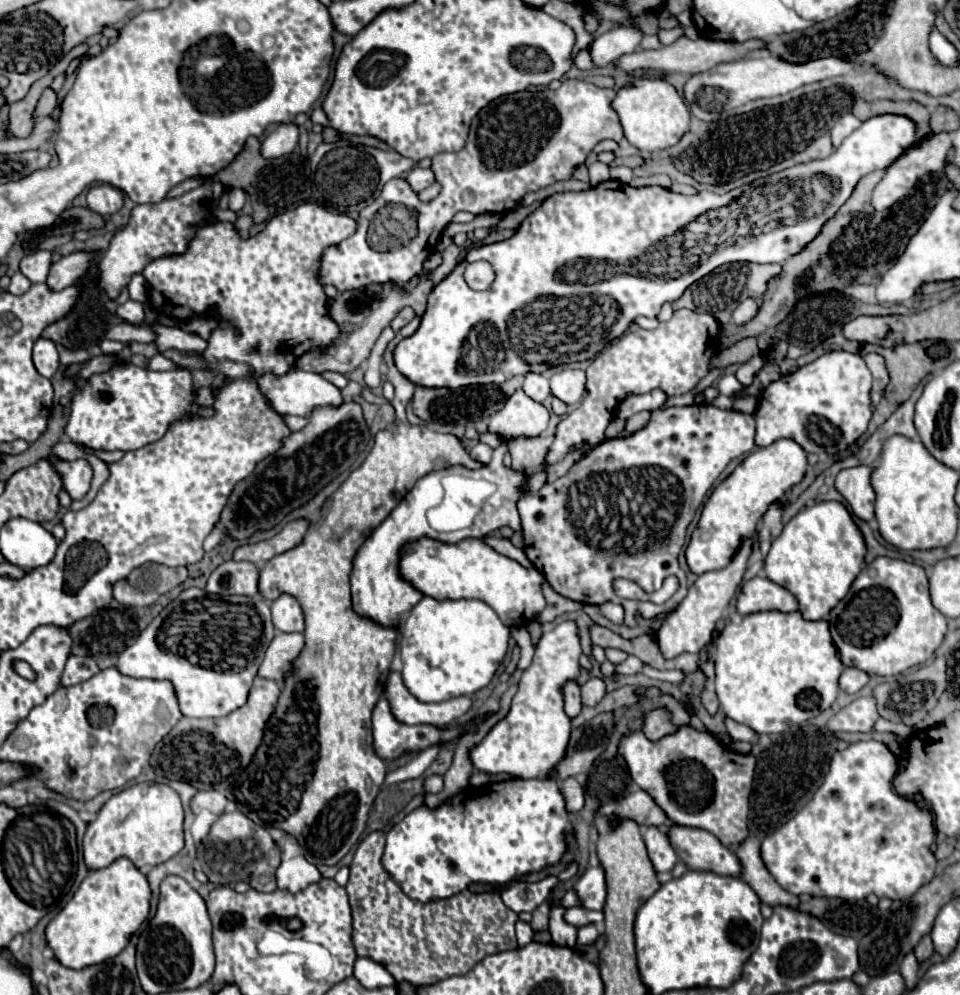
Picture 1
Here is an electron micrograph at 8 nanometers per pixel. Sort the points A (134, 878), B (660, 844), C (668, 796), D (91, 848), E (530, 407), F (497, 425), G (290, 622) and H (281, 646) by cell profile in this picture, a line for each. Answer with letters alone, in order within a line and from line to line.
A
B
C
D
E F
G
H

